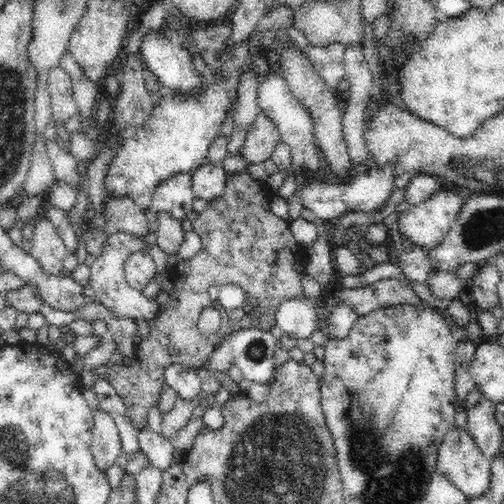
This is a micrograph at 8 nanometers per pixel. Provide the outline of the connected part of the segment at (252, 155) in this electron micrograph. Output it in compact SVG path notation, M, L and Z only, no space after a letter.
M260 113L247 132L240 156L247 165L258 164L271 158L276 144L281 142L276 125L264 114Z

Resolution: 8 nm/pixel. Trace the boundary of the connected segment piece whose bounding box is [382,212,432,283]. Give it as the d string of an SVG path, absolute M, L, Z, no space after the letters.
M393 212L388 217L384 218L382 222L387 226L388 233L392 238L392 244L395 250L395 255L398 258L398 266L402 274L412 282L425 283L428 275L432 272L429 263L428 248L422 248L415 245L413 248L406 248L402 243L400 237L400 230L398 228L398 213Z

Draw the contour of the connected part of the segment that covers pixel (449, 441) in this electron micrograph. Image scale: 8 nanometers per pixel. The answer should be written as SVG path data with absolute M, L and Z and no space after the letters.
M453 427L443 438L437 454L437 467L440 475L448 475L448 481L460 489L460 493L468 499L474 499L488 490L492 476L492 457L484 456L481 448L464 428Z

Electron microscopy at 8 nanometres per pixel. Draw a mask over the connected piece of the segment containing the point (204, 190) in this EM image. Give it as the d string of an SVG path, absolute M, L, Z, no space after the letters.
M206 160L192 173L192 188L196 198L204 198L208 202L220 196L227 177L221 164Z

